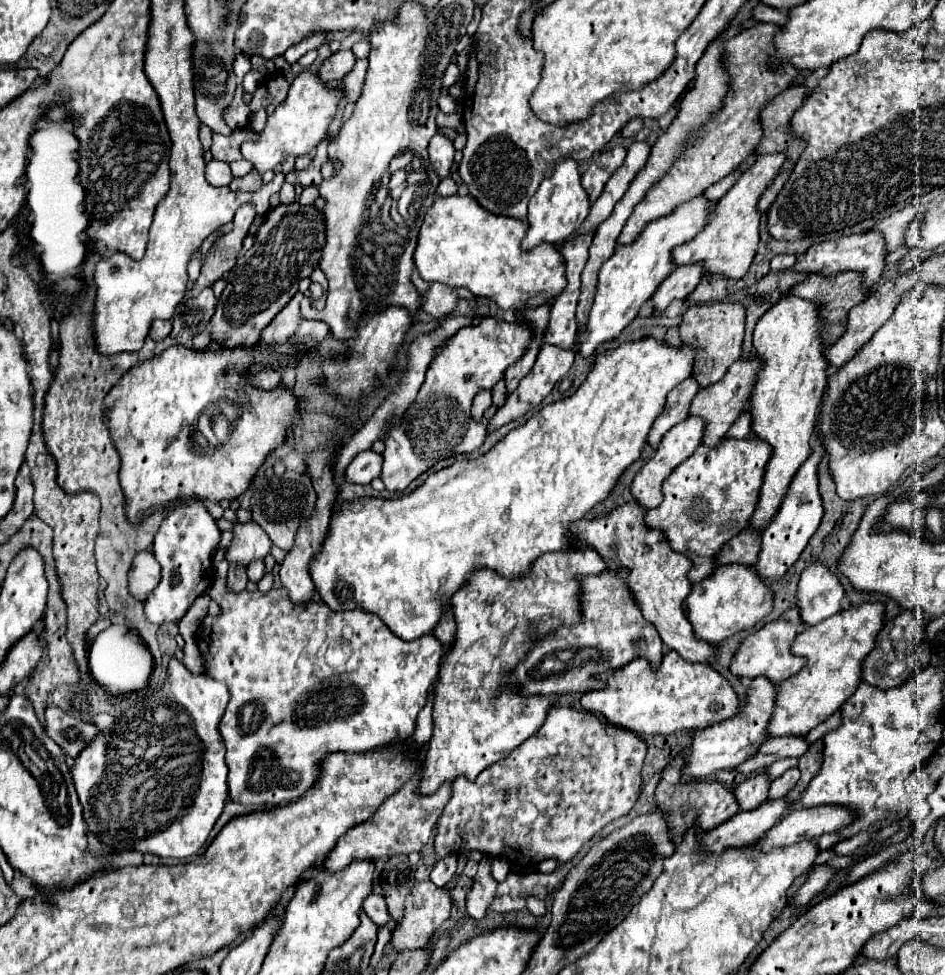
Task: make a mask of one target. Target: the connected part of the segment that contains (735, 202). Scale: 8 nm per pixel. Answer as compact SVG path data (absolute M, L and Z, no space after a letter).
M776 153L776 155L762 155L756 159L756 163L742 173L742 177L734 183L734 187L716 203L716 211L712 221L706 225L704 231L700 231L692 241L674 247L672 257L676 265L686 265L694 261L702 261L706 273L720 273L724 277L740 279L746 275L756 249L760 241L760 217L762 213L758 211L758 201L766 187L776 179L778 171L782 169L786 161L786 153Z

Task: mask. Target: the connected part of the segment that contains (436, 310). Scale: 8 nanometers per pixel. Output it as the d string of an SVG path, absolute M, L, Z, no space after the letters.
M430 283L428 291L420 295L420 309L430 313L432 317L444 317L448 315L458 303L458 295L452 287L442 283Z

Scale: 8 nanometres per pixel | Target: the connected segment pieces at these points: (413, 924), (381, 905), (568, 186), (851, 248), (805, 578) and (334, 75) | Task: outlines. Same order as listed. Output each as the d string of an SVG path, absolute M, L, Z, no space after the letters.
M422 881L416 883L410 895L406 897L406 909L404 909L404 919L396 925L392 931L392 947L402 951L402 949L420 949L428 943L430 935L450 917L452 911L452 891L448 887L436 887L432 881Z
M376 893L368 895L368 897L364 899L362 909L366 911L366 915L368 915L368 917L378 925L378 927L386 925L386 923L388 923L388 919L390 919L388 909L386 909L386 901L384 901L384 897L382 897L382 895L376 895Z
M564 159L560 165L554 167L552 175L546 177L538 191L534 193L534 199L528 203L528 223L530 229L524 237L524 249L536 247L540 243L560 243L570 235L570 231L576 231L590 211L590 199L586 197L586 191L580 183L580 165L576 159Z
M862 231L862 233L852 233L852 235L844 235L840 239L832 239L832 241L822 241L822 243L814 243L806 249L804 255L798 257L798 261L794 263L792 271L804 271L804 273L818 273L818 271L826 271L830 275L830 271L864 271L866 275L866 287L872 287L886 265L886 239L880 231Z
M814 561L802 571L796 605L800 607L800 615L806 625L816 625L838 613L842 597L844 587L822 561Z
M338 51L322 63L318 75L324 81L340 81L346 73L350 73L354 63L356 63L356 55L352 51Z

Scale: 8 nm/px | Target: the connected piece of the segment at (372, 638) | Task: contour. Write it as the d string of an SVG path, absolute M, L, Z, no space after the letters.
M216 579L214 585L210 587L208 595L222 607L222 613L218 617L208 617L202 623L200 635L198 635L198 645L200 645L202 657L204 657L204 671L210 677L226 683L228 691L230 691L230 703L228 703L226 713L220 721L220 735L226 745L226 763L230 769L228 795L232 801L252 803L252 805L268 805L268 807L286 805L288 801L294 801L300 795L304 795L304 791L314 785L314 779L316 779L314 767L326 753L334 753L338 747L340 747L340 751L348 751L348 753L364 753L370 749L378 749L382 745L392 745L396 741L404 741L414 733L416 715L426 703L430 685L440 671L440 659L444 655L442 645L434 635L424 635L422 639L416 639L416 641L402 641L374 613L368 613L362 609L332 611L320 601L312 601L306 607L298 607L298 605L290 603L284 589L270 589L266 595L262 595L258 591L254 591L254 593L242 591L238 595L232 595L226 591L226 579Z

